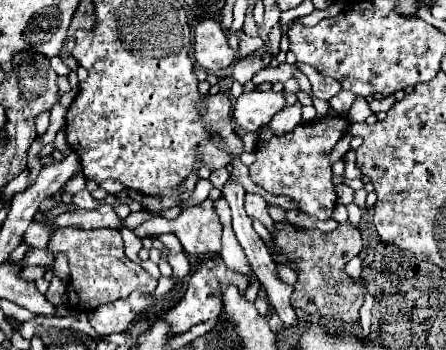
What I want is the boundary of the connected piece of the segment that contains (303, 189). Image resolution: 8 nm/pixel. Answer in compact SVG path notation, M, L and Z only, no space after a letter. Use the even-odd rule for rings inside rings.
M322 117L314 123L300 123L288 133L274 133L266 125L260 127L260 139L256 145L256 161L250 165L250 177L256 185L272 195L286 195L298 201L298 209L310 213L316 219L330 219L336 193L332 185L332 169L328 155L336 141L348 131L344 117Z

